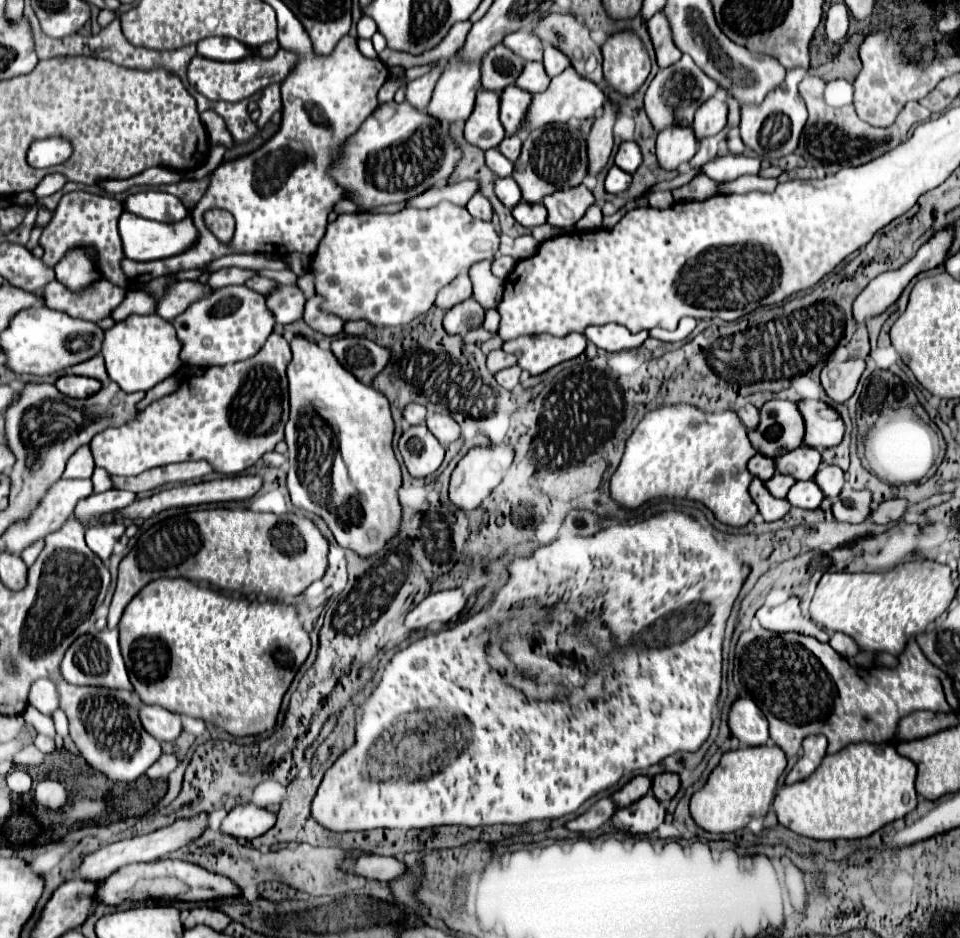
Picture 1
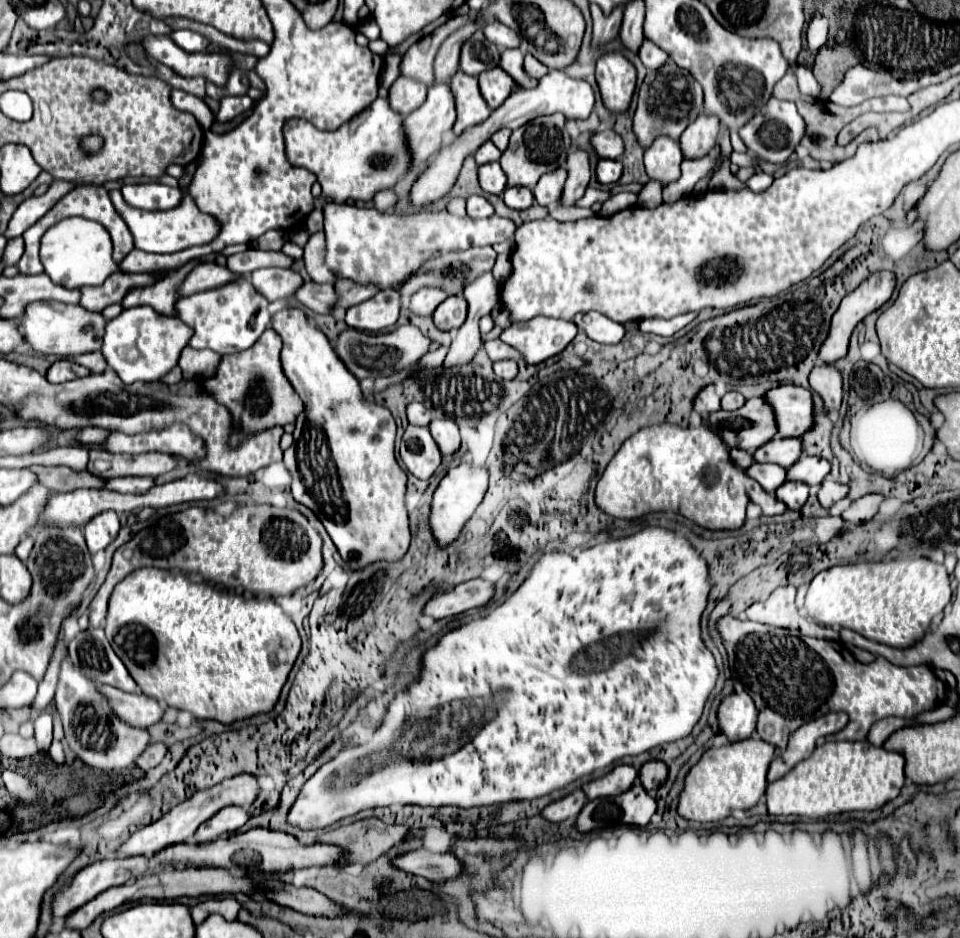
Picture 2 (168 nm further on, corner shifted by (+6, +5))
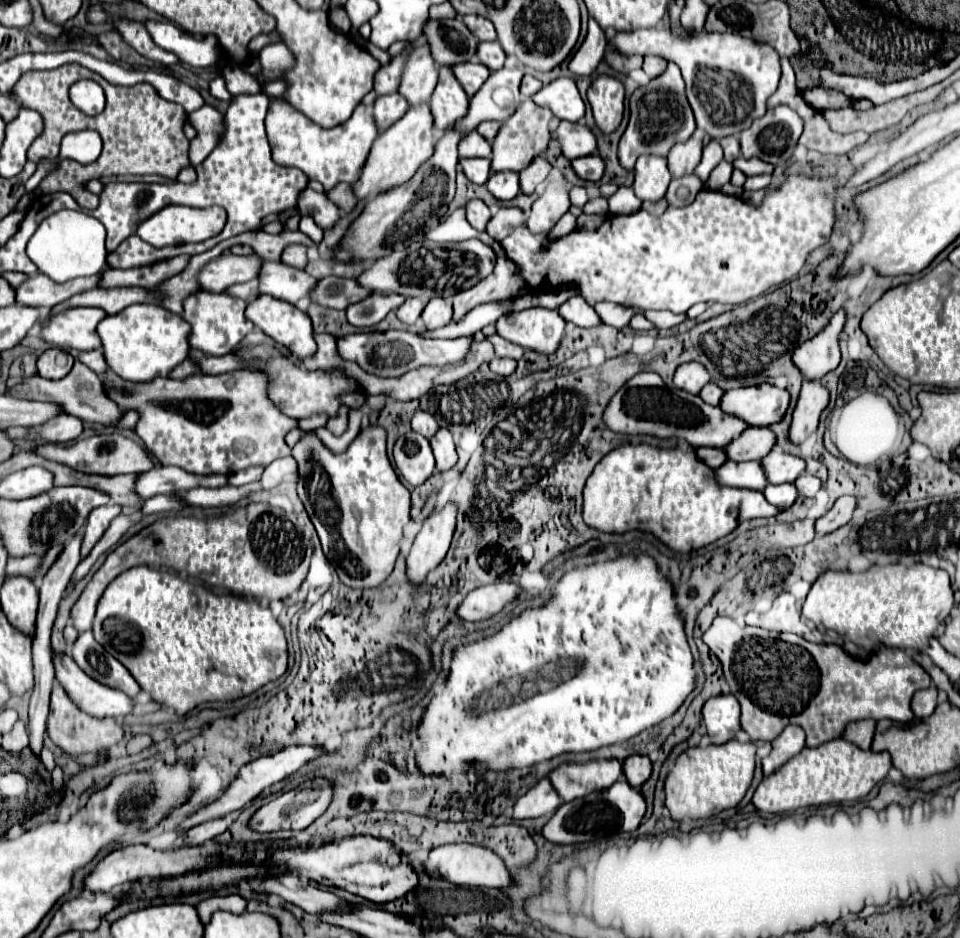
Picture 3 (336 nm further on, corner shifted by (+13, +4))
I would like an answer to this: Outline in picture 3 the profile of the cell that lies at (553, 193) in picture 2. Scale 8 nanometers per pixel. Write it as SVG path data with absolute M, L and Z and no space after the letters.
M536 156L518 176L520 176L520 190L524 192L524 194L532 194L534 190L536 190L536 186L540 184L540 182L544 182L544 178L548 176L548 172L550 172L550 162L546 160L546 158L542 158L542 156Z

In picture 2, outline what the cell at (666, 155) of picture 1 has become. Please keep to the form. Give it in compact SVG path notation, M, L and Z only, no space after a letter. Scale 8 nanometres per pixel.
M661 135L653 141L651 147L645 149L645 169L651 179L659 179L665 183L671 183L677 179L679 165L683 161L683 151L679 147L679 141Z

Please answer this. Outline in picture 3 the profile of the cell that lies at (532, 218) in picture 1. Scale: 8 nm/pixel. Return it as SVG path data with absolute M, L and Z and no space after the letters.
M492 172L486 188L498 198L498 200L512 200L520 188L518 188L518 174L514 172Z

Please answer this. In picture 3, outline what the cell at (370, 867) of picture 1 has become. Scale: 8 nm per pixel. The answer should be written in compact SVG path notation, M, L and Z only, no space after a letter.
M446 844L434 848L428 856L426 870L430 876L438 876L450 880L452 884L466 884L466 886L502 886L508 888L514 884L510 870L506 868L504 860L488 848L480 848L474 844Z

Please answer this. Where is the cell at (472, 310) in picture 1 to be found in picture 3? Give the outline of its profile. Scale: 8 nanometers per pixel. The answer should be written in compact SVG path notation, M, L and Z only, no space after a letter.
M434 298L426 304L422 312L422 320L428 330L436 330L452 322L452 302L446 298Z

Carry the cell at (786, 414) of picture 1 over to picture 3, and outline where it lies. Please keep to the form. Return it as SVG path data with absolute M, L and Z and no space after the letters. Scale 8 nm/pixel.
M638 372L636 376L632 376L610 398L602 420L612 432L650 434L656 438L684 438L692 448L724 448L748 426L742 424L742 420L736 420L736 416L726 416L718 406L706 404L696 394L684 392L680 388L670 390L656 372Z

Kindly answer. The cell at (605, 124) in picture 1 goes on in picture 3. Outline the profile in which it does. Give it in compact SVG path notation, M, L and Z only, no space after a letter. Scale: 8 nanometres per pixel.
M552 182L546 186L542 196L532 204L526 228L532 234L550 232L552 226L568 212L568 208L570 208L568 186L562 182Z

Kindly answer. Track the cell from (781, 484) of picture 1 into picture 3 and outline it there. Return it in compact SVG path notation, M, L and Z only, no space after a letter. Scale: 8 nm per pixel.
M730 462L722 464L722 468L714 470L718 484L732 486L732 488L750 488L750 490L764 490L766 476L758 462Z

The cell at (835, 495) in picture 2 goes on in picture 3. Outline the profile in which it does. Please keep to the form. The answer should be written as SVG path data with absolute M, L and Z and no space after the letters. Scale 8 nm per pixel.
M800 474L800 476L794 480L794 486L796 486L796 490L798 490L800 496L810 496L810 498L812 498L812 496L820 490L822 482L820 482L816 476Z

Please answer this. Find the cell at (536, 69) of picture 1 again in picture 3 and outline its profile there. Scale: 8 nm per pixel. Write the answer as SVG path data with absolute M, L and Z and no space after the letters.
M480 42L478 48L476 48L476 52L478 52L480 62L486 68L500 70L504 66L504 58L506 56L504 56L504 50L502 50L502 46L498 42Z

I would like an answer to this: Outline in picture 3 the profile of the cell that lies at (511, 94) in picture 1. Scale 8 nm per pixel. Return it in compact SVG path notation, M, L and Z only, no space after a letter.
M464 62L464 64L454 64L450 68L468 96L474 96L474 92L478 92L478 88L482 88L482 84L490 76L490 70L480 62Z

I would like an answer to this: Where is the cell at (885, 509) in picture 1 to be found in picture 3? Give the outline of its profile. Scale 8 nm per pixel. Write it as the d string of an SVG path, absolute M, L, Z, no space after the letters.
M840 496L834 506L814 522L814 530L818 534L828 534L828 532L834 532L838 530L840 526L848 524L850 518L852 518L852 512L856 508L856 500L854 496Z

